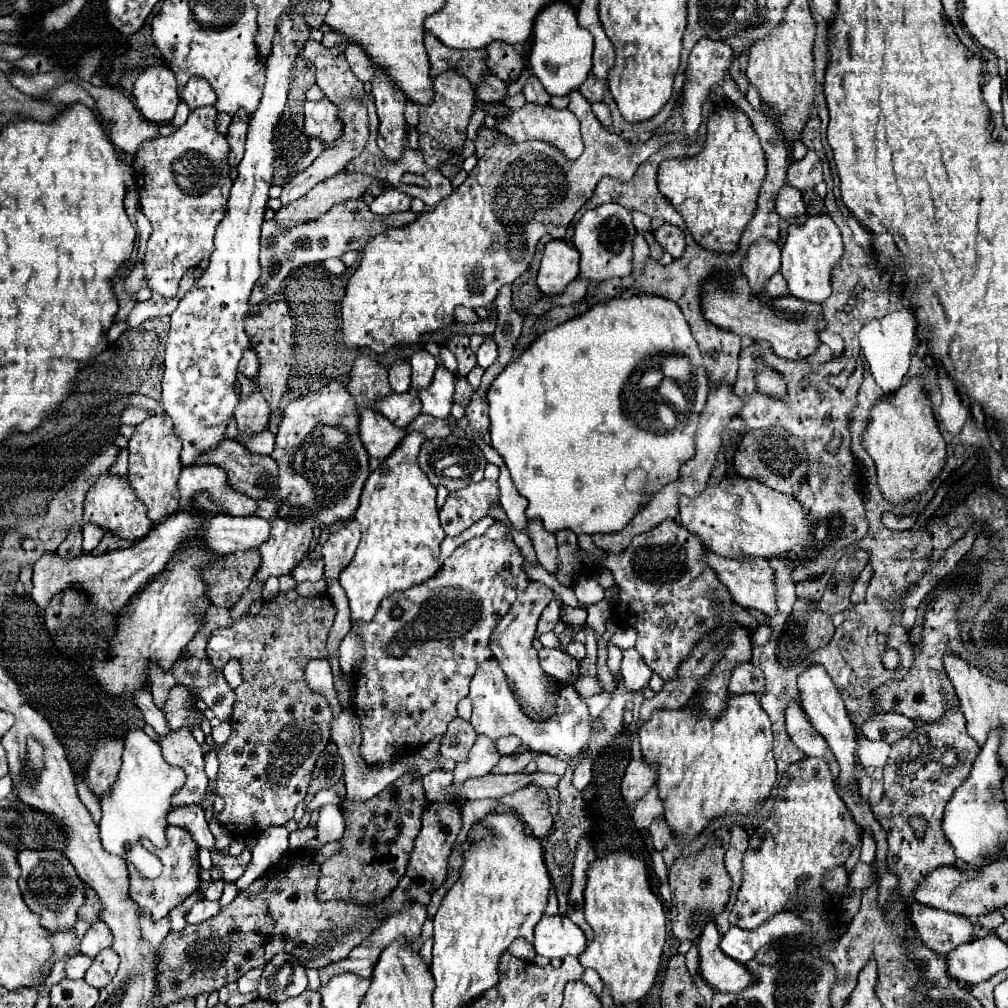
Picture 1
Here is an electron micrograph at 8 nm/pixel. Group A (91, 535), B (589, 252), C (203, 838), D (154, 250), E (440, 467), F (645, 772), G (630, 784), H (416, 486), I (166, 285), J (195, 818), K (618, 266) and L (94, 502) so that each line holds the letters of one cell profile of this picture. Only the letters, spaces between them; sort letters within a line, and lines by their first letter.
A
B K
C J
D I
E
F G
H
L

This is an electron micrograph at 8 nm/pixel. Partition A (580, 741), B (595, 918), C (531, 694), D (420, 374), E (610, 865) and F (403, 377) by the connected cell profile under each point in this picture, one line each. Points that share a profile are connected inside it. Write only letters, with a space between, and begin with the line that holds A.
A
B E
C
D
F

